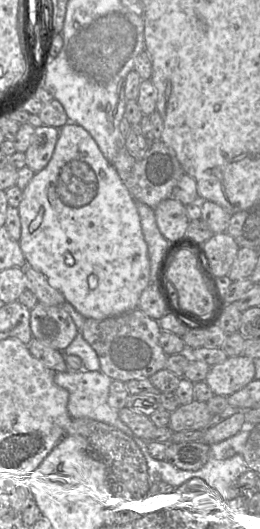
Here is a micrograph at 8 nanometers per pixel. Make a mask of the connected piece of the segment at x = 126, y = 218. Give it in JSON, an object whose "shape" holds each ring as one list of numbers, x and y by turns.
{"shape":[[68,122,59,129,51,160,22,190,17,209,21,223,19,245,26,265,44,274,80,314,105,319,138,308,140,295,150,284,150,263,136,201,83,127]]}

